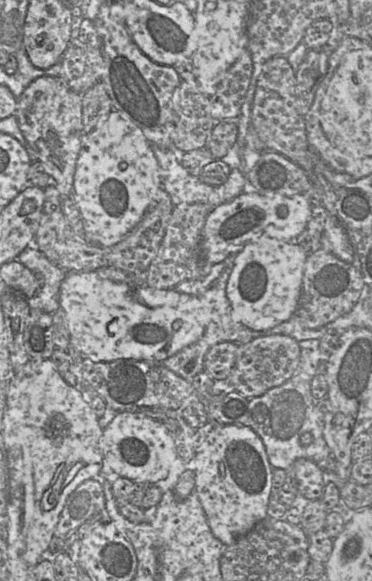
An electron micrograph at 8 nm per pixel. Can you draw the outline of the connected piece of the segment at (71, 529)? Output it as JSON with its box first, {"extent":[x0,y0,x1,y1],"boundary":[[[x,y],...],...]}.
{"extent":[53,478,106,539],"boundary":[[[93,478],[85,480],[68,496],[53,536],[67,539],[102,510],[106,510],[102,484]]]}

